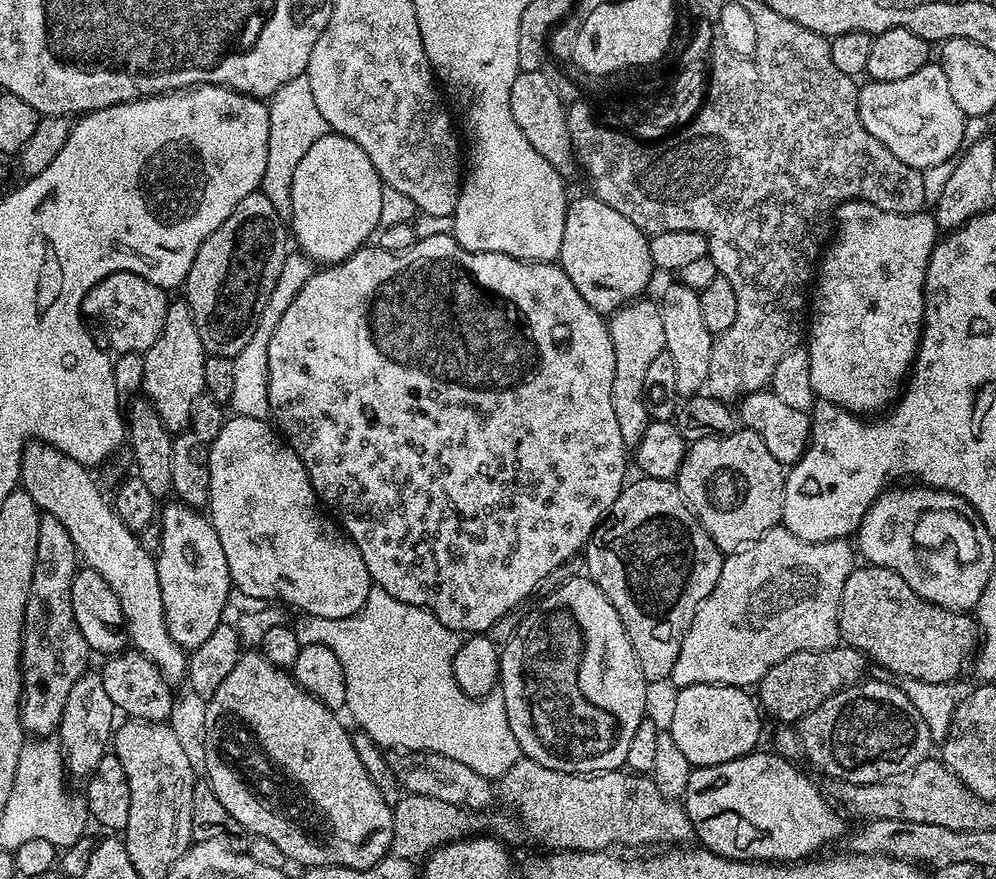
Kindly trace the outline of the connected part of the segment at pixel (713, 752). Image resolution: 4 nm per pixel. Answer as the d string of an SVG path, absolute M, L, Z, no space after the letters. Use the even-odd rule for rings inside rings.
M695 684L675 693L672 721L666 724L666 728L693 768L718 766L757 751L762 712L750 693L732 684Z

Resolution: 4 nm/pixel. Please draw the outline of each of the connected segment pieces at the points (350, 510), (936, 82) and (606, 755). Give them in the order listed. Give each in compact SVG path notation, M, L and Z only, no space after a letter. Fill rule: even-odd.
M446 233L417 239L416 244L404 252L391 252L379 246L365 246L335 266L321 267L312 275L310 282L302 286L298 298L290 302L286 314L282 314L282 322L278 322L278 330L274 330L274 338L270 338L268 393L272 411L271 419L282 433L283 439L295 450L298 458L306 466L306 474L310 478L312 489L316 491L317 501L335 517L340 527L358 546L366 562L366 570L370 570L375 587L386 590L386 594L398 598L398 602L406 602L410 606L418 606L425 608L428 612L433 612L438 622L442 622L442 626L461 634L487 633L506 613L517 611L521 607L519 604L531 592L535 593L539 589L542 578L546 578L546 574L558 570L562 562L581 555L582 549L591 540L592 533L600 527L601 520L611 512L618 494L626 483L626 477L624 477L626 449L622 442L622 434L618 430L618 418L614 418L613 390L614 346L610 342L605 317L595 312L590 302L586 302L586 298L578 294L574 282L570 282L566 270L561 268L559 263L519 260L510 254L498 254L497 252L471 252L462 247L455 236Z
M930 62L922 66L922 70L910 74L910 78L898 78L898 82L868 80L861 83L859 89L858 118L862 118L862 126L870 130L870 134L874 134L874 138L878 138L878 142L882 142L882 146L886 146L890 154L894 154L894 158L906 162L906 166L921 170L938 166L952 160L961 151L965 143L966 117L958 102L954 102L954 94L950 94L950 82L946 82L946 74L939 63Z
M581 574L568 580L558 590L539 601L541 604L529 616L525 615L516 627L516 635L508 639L500 653L499 695L504 697L506 718L510 722L510 730L514 730L514 738L518 738L521 753L527 759L538 762L538 766L546 766L550 770L563 772L601 772L602 770L620 770L626 765L626 750L630 750L630 742L637 732L638 726L646 718L644 712L648 708L649 681L645 680L638 666L638 658L634 654L634 646L630 646L630 638L622 626L622 618L618 618L618 610L610 606L610 598L598 590L598 586L587 575Z

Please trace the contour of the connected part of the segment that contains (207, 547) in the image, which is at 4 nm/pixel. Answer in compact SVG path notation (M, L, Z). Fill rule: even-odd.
M171 502L159 509L160 553L155 553L158 586L162 586L162 610L166 630L185 650L202 646L225 619L224 607L234 585L226 566L226 554L211 519L188 504Z

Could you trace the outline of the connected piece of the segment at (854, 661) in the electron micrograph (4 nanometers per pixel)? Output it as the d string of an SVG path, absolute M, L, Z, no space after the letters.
M847 646L790 654L790 658L782 658L782 662L766 670L766 674L761 678L758 685L759 707L767 715L769 712L774 719L780 720L776 722L798 722L806 714L810 714L810 710L822 706L826 698L838 694L838 690L865 679L864 664L866 665L864 653Z

